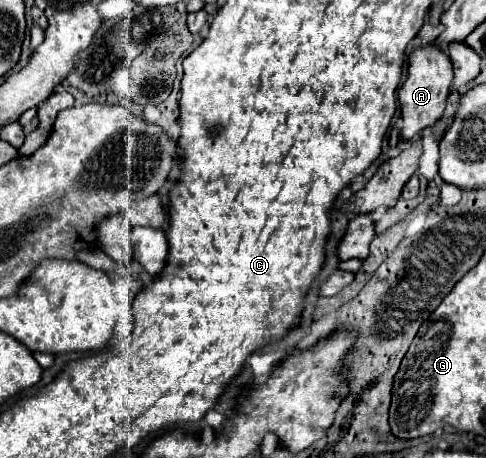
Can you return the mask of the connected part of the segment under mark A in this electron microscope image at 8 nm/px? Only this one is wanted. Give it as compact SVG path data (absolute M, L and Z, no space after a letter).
M425 45L421 49L415 49L409 59L409 71L407 81L399 89L399 103L401 103L401 141L411 141L417 133L421 133L427 127L433 127L435 121L443 115L445 101L451 87L451 61L447 53L437 45Z

